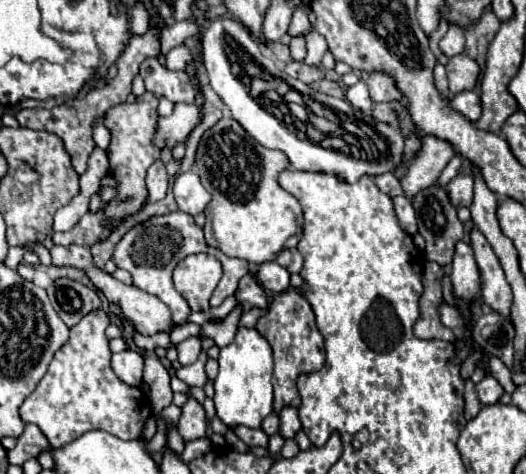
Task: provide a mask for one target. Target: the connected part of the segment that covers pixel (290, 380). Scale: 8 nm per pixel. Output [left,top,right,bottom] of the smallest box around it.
[255,289,325,411]

